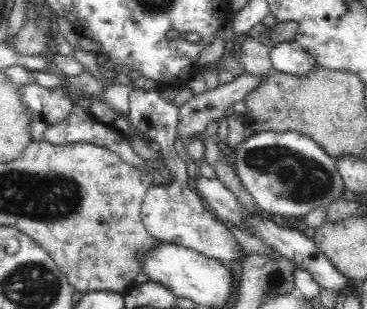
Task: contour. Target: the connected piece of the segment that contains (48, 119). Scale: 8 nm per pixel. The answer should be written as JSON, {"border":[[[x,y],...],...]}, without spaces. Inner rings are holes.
{"border":[[[39,84],[19,86],[23,102],[31,108],[31,138],[35,141],[45,141],[45,131],[55,127],[57,123],[71,117],[71,112],[77,107],[66,91],[61,88],[47,89]]]}

